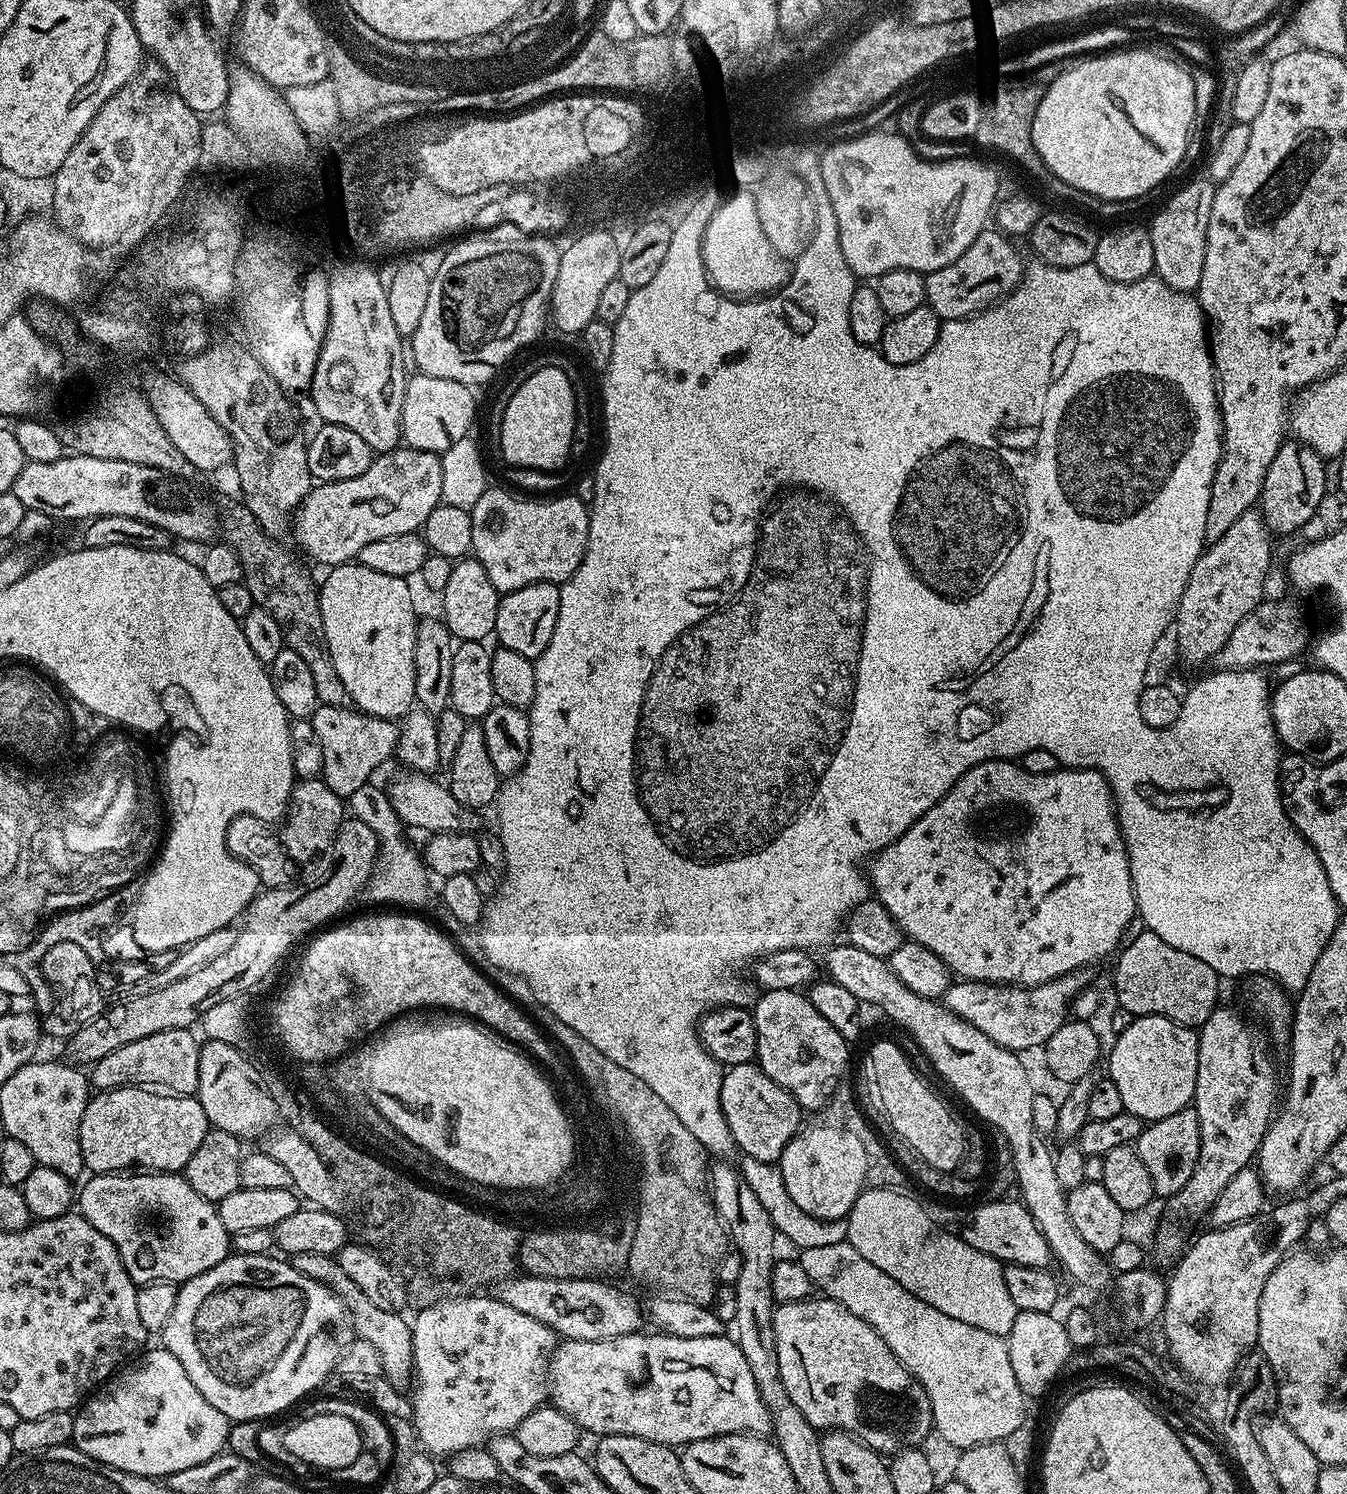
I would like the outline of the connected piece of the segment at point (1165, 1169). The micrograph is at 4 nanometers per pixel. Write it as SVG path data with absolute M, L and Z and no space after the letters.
M1195 1107L1183 1108L1166 1118L1151 1121L1147 1126L1141 1127L1134 1147L1146 1170L1150 1170L1153 1193L1161 1198L1178 1194L1178 1190L1182 1190L1182 1186L1190 1182L1190 1174L1194 1174L1194 1166L1200 1153L1200 1127Z

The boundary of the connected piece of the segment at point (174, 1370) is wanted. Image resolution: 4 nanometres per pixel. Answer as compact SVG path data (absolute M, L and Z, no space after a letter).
M150 1348L139 1357L141 1360L133 1368L125 1367L117 1371L99 1391L89 1395L79 1405L72 1417L74 1430L71 1443L81 1448L90 1458L112 1468L121 1468L136 1476L165 1478L220 1454L228 1442L230 1421L217 1408L210 1406L202 1394L198 1394L198 1386L190 1382L186 1370L182 1370L182 1362L178 1362L178 1358L174 1358L168 1348Z

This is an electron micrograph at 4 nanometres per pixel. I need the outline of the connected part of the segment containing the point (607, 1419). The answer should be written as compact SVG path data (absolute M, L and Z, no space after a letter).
M643 1331L632 1332L628 1336L615 1336L612 1340L569 1340L565 1339L564 1344L557 1343L551 1349L550 1359L546 1364L546 1372L548 1368L548 1392L552 1395L551 1403L558 1409L565 1412L574 1423L580 1425L585 1433L596 1432L595 1434L611 1434L617 1436L618 1434L626 1434L627 1436L641 1436L647 1440L653 1440L659 1444L667 1444L669 1446L683 1446L692 1443L693 1440L705 1440L711 1436L723 1436L729 1432L751 1432L753 1434L764 1434L771 1429L772 1420L768 1417L766 1406L762 1402L762 1394L758 1394L758 1384L754 1382L754 1374L750 1371L750 1366L746 1363L746 1354L742 1354L742 1350L736 1345L735 1339L729 1338L727 1335L723 1336L707 1336L706 1338L682 1338L681 1336L669 1336L667 1334L656 1334L660 1336L644 1336Z

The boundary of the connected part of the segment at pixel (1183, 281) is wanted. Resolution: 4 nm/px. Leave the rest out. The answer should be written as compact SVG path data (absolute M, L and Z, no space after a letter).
M1211 179L1192 180L1184 184L1164 205L1150 223L1154 246L1154 272L1176 292L1195 293L1202 278L1202 262L1206 254L1206 222L1214 204L1216 184Z

